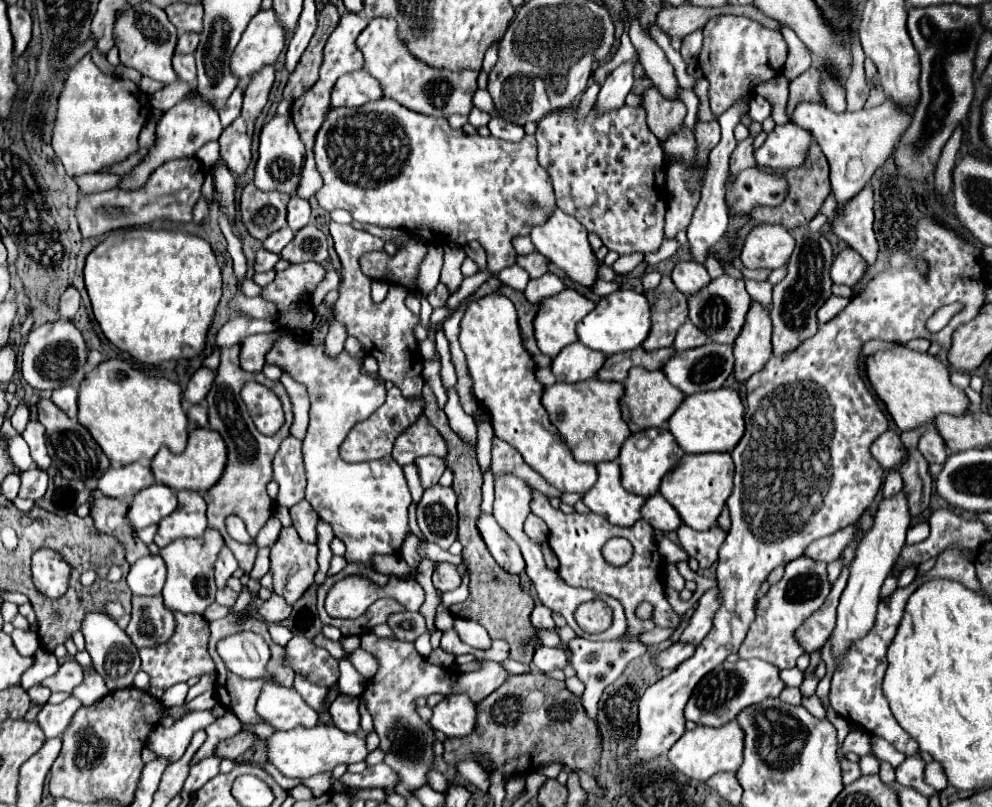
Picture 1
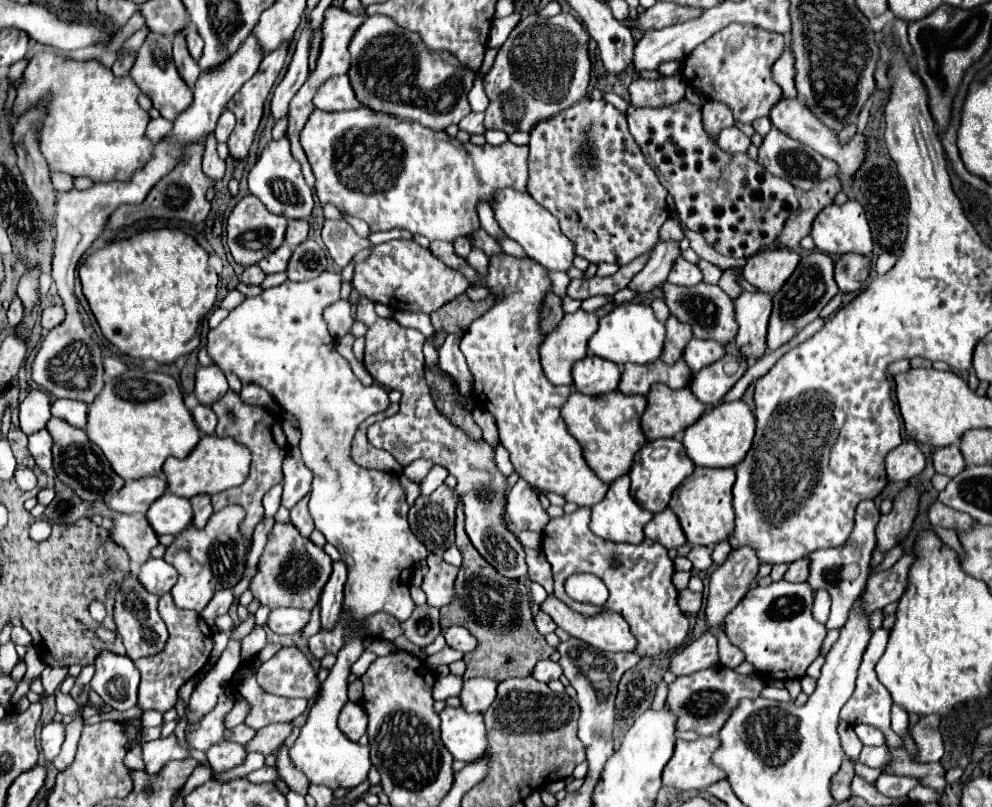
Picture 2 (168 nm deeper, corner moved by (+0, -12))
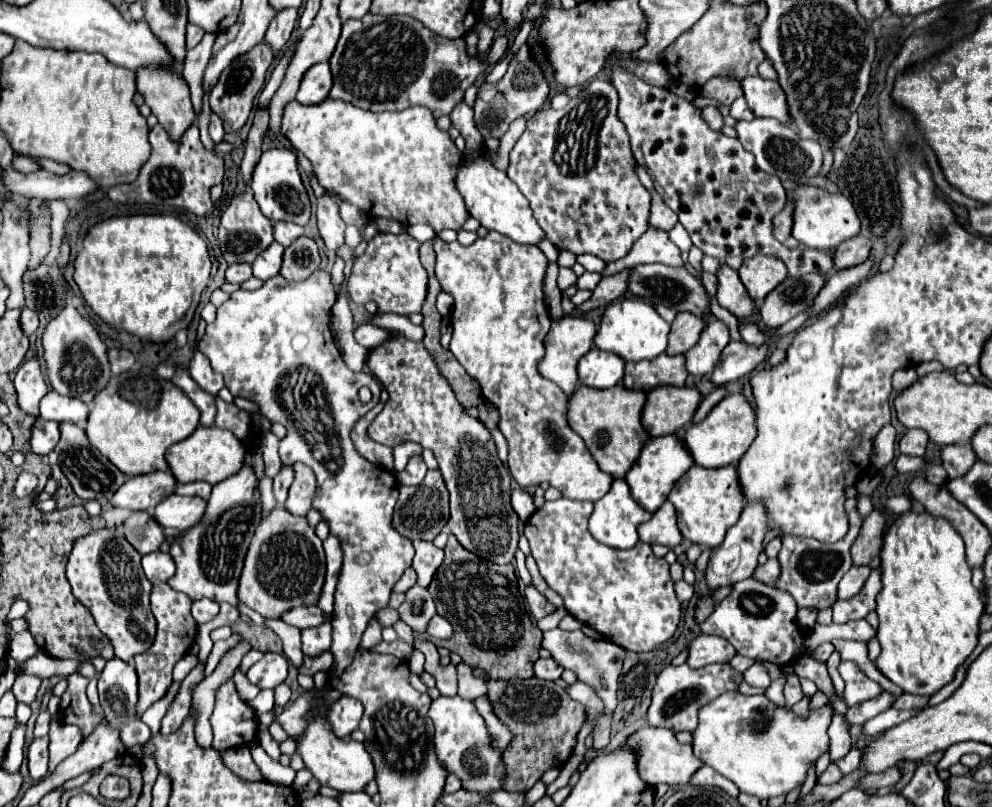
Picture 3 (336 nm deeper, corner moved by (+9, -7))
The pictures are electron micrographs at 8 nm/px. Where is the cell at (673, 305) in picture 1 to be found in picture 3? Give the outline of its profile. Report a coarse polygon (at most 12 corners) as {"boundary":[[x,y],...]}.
{"boundary":[[677,313],[665,353],[679,355],[697,343],[705,321]]}

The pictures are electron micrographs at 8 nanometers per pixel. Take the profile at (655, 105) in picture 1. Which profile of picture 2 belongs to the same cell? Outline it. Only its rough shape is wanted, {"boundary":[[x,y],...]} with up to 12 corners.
{"boundary":[[682,74],[636,78],[634,106],[668,106],[684,98]]}

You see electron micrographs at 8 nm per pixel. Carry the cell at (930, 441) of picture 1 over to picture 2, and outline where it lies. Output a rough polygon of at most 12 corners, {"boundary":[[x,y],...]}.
{"boundary":[[958,444],[938,448],[932,462],[950,478],[966,468]]}

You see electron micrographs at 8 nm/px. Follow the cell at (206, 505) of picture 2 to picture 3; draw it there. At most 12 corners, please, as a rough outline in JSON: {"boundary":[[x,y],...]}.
{"boundary":[[205,481],[179,485],[175,493],[209,499],[211,485]]}

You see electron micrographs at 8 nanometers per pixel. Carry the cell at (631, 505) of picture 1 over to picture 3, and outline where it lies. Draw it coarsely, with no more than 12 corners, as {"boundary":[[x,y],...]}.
{"boundary":[[625,479],[595,501],[591,535],[615,549],[631,549],[637,525],[651,519]]}

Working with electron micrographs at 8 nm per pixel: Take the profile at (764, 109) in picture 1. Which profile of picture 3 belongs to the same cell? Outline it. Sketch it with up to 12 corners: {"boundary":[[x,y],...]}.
{"boundary":[[743,97],[731,103],[731,117],[751,121],[755,115],[747,111]]}

